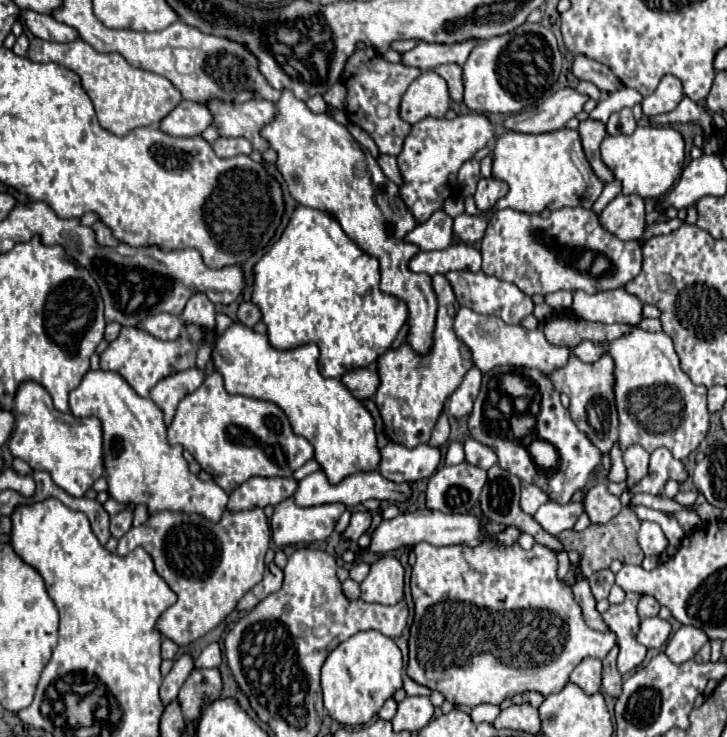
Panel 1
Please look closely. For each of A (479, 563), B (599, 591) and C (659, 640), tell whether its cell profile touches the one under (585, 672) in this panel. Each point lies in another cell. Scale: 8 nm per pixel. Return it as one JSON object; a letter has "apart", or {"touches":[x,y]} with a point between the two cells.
{"A":{"touches":[581,661]},"B":"apart","C":"apart"}

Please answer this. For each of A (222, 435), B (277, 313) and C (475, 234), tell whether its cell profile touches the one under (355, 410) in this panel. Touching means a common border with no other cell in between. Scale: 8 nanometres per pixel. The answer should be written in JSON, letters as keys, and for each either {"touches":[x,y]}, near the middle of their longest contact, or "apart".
{"A":{"touches":[267,401]},"B":{"touches":[300,345]},"C":"apart"}

